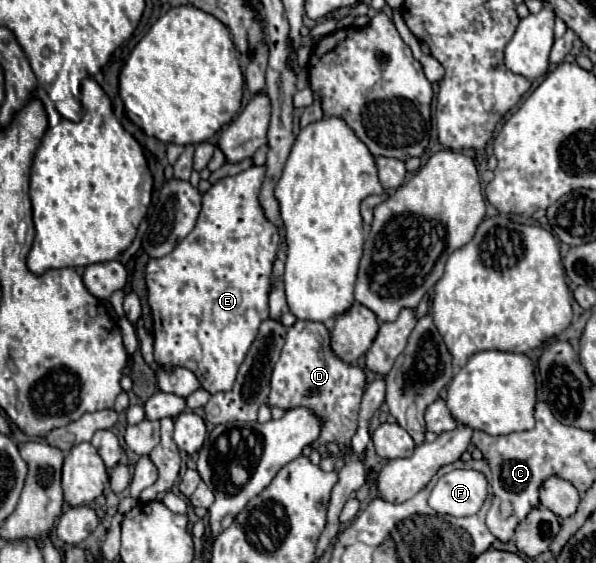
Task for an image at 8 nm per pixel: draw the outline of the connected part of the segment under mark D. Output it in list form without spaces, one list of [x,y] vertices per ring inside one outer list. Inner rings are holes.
[[[298,320],[288,328],[284,348],[272,370],[268,406],[278,406],[282,410],[308,408],[320,420],[320,436],[310,444],[312,450],[320,452],[322,458],[330,456],[328,444],[346,444],[346,454],[350,454],[350,440],[358,428],[358,412],[362,394],[366,388],[366,372],[356,362],[342,362],[330,346],[330,332],[322,322],[302,322]]]

